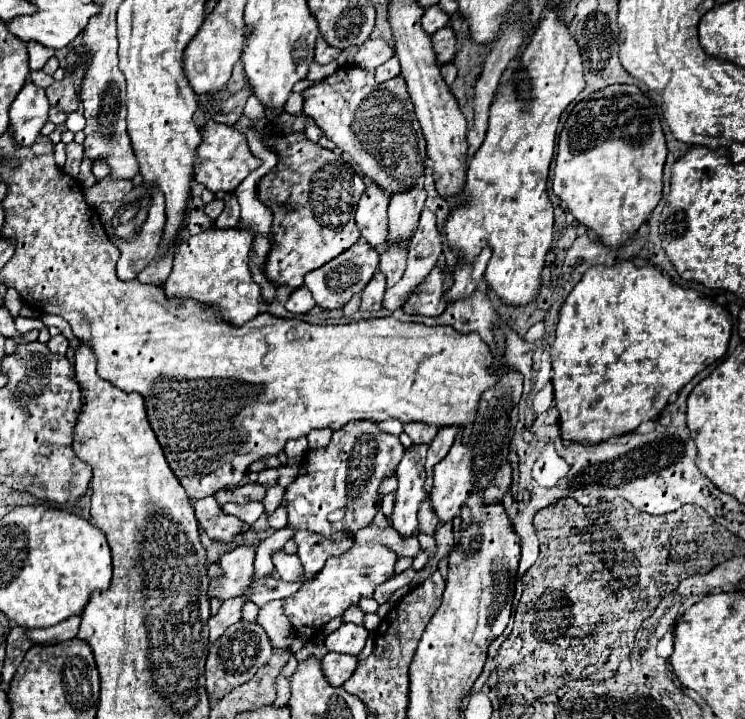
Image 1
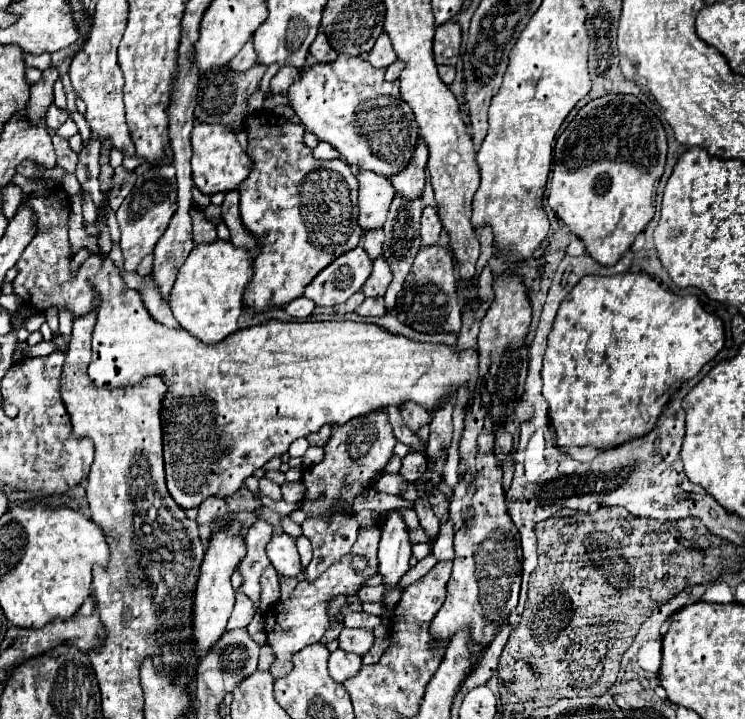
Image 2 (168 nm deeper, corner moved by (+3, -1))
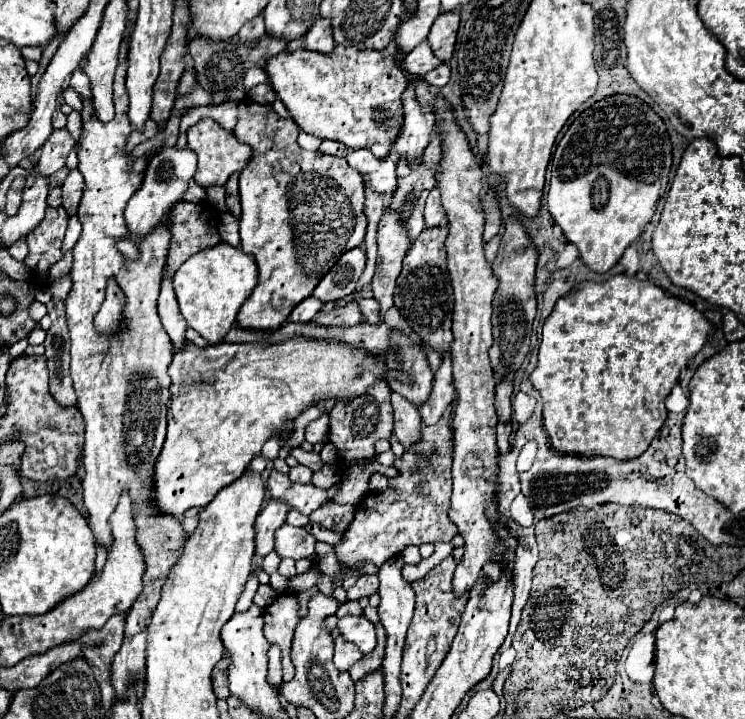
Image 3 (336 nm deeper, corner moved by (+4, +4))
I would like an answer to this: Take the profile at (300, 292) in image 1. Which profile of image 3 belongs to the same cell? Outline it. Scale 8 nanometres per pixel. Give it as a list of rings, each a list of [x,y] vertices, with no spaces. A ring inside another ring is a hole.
[[[307,297],[305,301],[301,301],[299,305],[295,305],[295,309],[289,315],[289,321],[311,321],[317,311],[321,309],[321,301],[317,301],[315,297]]]

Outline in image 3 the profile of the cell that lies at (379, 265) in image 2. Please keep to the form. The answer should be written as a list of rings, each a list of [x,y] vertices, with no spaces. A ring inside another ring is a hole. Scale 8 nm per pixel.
[[[385,211],[379,231],[377,231],[377,269],[371,281],[373,297],[381,303],[381,315],[393,305],[395,281],[401,273],[401,261],[409,249],[409,239],[405,239],[405,225],[395,213]]]

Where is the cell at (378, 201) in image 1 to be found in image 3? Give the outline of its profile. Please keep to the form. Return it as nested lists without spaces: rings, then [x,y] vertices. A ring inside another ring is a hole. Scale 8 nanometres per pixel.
[[[367,149],[351,151],[347,155],[347,161],[353,169],[357,169],[363,177],[365,187],[377,191],[377,193],[393,193],[397,187],[397,173],[395,173],[395,161],[391,159],[377,159]]]

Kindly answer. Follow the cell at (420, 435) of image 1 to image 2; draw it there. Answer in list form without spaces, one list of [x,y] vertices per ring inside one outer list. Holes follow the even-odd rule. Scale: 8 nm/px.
[[[408,402],[406,406],[400,408],[400,412],[402,412],[404,422],[406,422],[408,428],[412,428],[412,430],[418,430],[420,426],[430,424],[430,414],[428,414],[428,410],[422,410],[422,406],[418,406],[416,402]]]

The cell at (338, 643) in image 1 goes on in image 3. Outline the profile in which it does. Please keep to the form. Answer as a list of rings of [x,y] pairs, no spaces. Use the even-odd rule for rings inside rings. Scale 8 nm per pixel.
[[[363,615],[361,617],[343,617],[339,619],[339,633],[345,641],[355,643],[361,653],[369,653],[375,649],[377,637],[375,637],[375,627],[371,621],[367,621]]]

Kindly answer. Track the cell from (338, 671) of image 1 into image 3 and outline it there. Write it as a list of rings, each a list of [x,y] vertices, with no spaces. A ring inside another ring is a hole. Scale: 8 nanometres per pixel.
[[[343,637],[335,639],[335,655],[333,655],[333,663],[339,671],[347,671],[353,663],[357,663],[363,657],[363,653],[357,649],[357,645],[345,641]]]

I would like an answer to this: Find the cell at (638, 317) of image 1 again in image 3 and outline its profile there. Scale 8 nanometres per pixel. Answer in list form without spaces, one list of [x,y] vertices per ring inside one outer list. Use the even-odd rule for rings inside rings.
[[[615,275],[603,283],[593,283],[593,281],[583,281],[581,285],[573,287],[573,293],[567,293],[561,297],[553,309],[553,313],[547,317],[543,323],[543,337],[541,337],[541,349],[539,349],[539,363],[535,371],[531,373],[531,383],[533,387],[541,393],[543,399],[543,425],[547,429],[547,435],[551,439],[551,445],[559,453],[575,453],[575,455],[607,455],[607,457],[617,457],[617,459],[629,459],[629,457],[639,457],[647,447],[649,441],[657,435],[661,425],[665,423],[667,409],[665,409],[665,397],[671,393],[673,385],[677,383],[679,371],[691,363],[691,359],[703,349],[707,343],[709,335],[713,331],[713,325],[705,319],[701,311],[697,311],[693,305],[687,301],[673,297],[665,293],[661,287],[647,279],[639,277],[629,277],[629,275]]]

